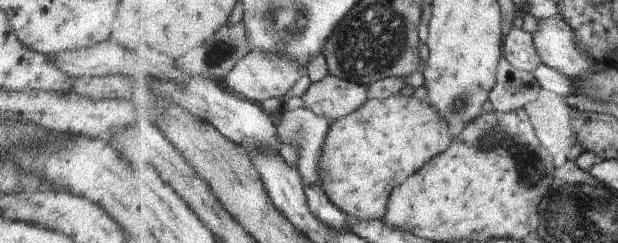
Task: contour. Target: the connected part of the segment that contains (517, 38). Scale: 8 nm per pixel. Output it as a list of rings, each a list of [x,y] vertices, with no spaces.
[[[513,26],[505,38],[505,58],[522,71],[533,73],[543,63],[535,36],[524,27]]]

